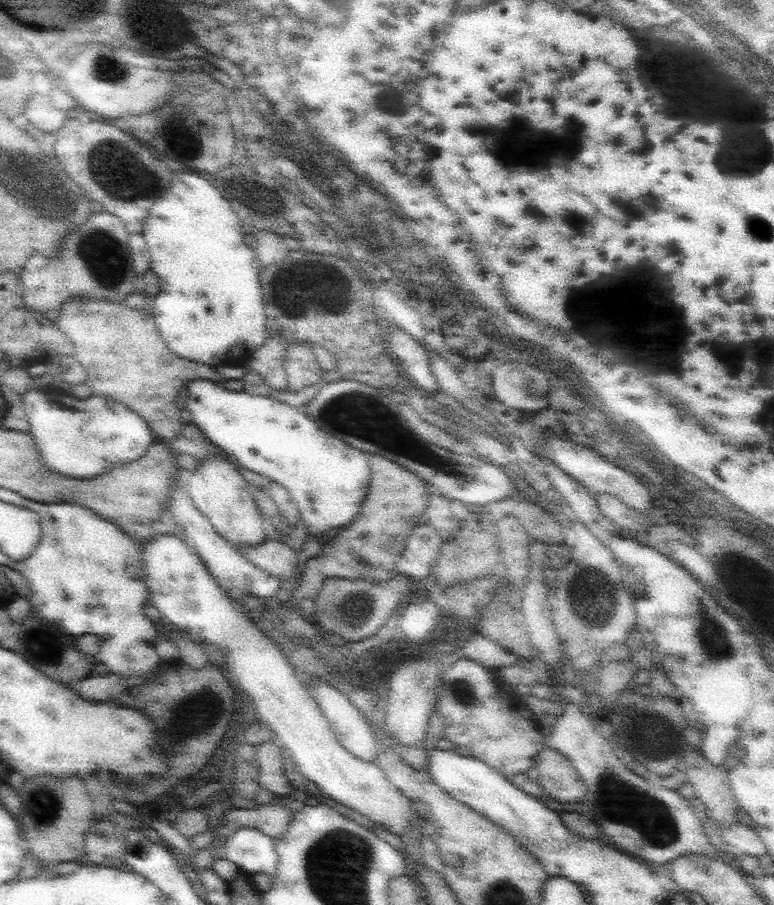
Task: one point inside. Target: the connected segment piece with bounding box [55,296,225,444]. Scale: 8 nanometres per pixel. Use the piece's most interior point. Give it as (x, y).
(121, 350)

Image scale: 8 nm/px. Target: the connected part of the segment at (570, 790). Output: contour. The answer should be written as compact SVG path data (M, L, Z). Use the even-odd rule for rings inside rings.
M545 746L537 754L539 770L539 784L559 802L575 802L585 796L585 782L579 778L579 772L569 762L569 758L561 752L555 752L555 748Z

